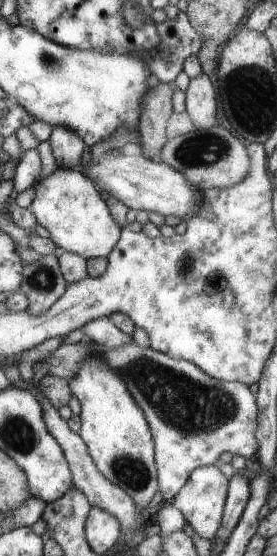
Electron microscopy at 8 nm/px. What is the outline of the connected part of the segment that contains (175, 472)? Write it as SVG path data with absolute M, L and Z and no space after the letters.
M83 338L75 344L60 344L34 366L34 374L54 376L68 383L86 362L94 358L106 362L125 382L129 394L148 420L154 442L157 486L162 500L175 497L198 467L217 464L222 452L240 456L252 463L252 454L260 444L254 438L257 428L257 402L250 388L242 382L218 381L193 363L172 359L149 347L124 344L105 348Z

